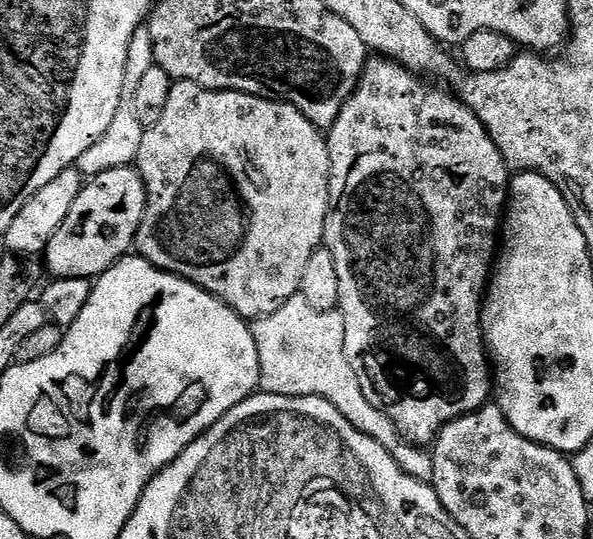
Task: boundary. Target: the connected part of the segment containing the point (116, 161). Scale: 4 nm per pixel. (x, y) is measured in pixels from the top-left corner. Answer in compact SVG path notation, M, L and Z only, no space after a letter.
M149 29L137 30L128 48L128 64L124 72L120 108L116 108L116 116L112 116L112 124L108 124L108 132L104 132L104 136L100 136L100 140L96 140L96 144L92 144L92 148L88 148L88 152L84 152L84 156L80 156L80 160L76 163L77 170L87 179L94 178L100 172L112 172L112 168L133 167L137 163L144 128L140 124L140 119L136 117L134 93L140 85L141 78L144 77L144 72L148 72L148 68L153 66L155 66L154 53Z

